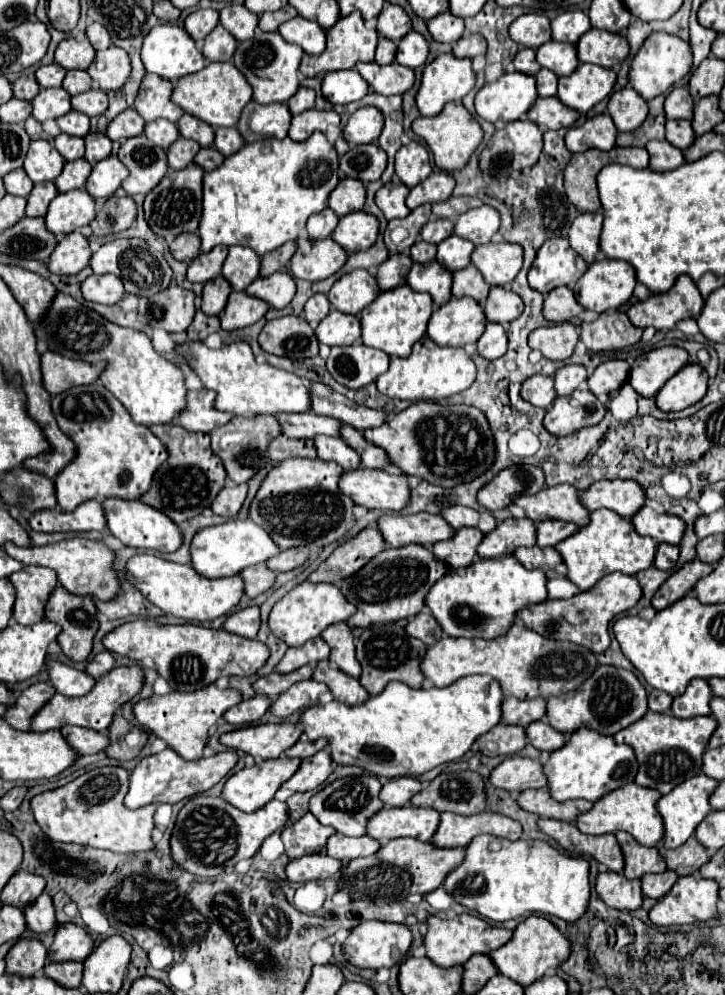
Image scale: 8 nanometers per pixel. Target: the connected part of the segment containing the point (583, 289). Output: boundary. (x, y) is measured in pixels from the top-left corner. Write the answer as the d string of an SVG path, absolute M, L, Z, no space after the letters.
M603 259L589 265L585 275L573 287L573 293L585 309L605 313L625 305L631 299L635 285L635 271L629 263Z

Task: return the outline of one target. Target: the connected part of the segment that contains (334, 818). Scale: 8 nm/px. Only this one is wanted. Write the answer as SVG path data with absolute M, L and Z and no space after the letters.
M361 775L361 777L343 777L335 779L333 783L325 785L321 791L317 791L309 801L309 811L323 823L335 827L339 833L349 837L361 837L365 835L367 821L385 807L385 803L379 799L381 783L375 775Z

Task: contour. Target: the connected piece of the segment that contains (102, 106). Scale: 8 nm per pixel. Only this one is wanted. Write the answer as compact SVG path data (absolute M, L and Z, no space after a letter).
M93 87L85 93L71 97L71 107L79 113L85 113L87 117L103 115L105 109L107 109L107 93L101 91L99 87Z

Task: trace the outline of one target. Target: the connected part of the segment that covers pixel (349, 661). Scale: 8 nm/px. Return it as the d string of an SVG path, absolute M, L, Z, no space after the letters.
M335 623L333 627L327 627L321 633L323 641L331 647L331 661L337 663L337 667L351 675L351 677L359 677L361 675L361 665L355 657L355 637L349 629L347 623Z

